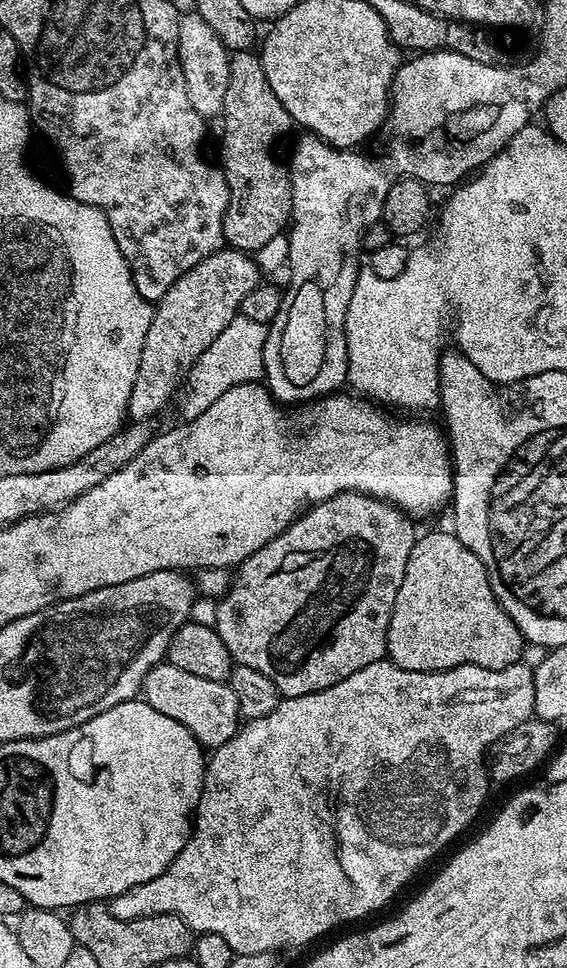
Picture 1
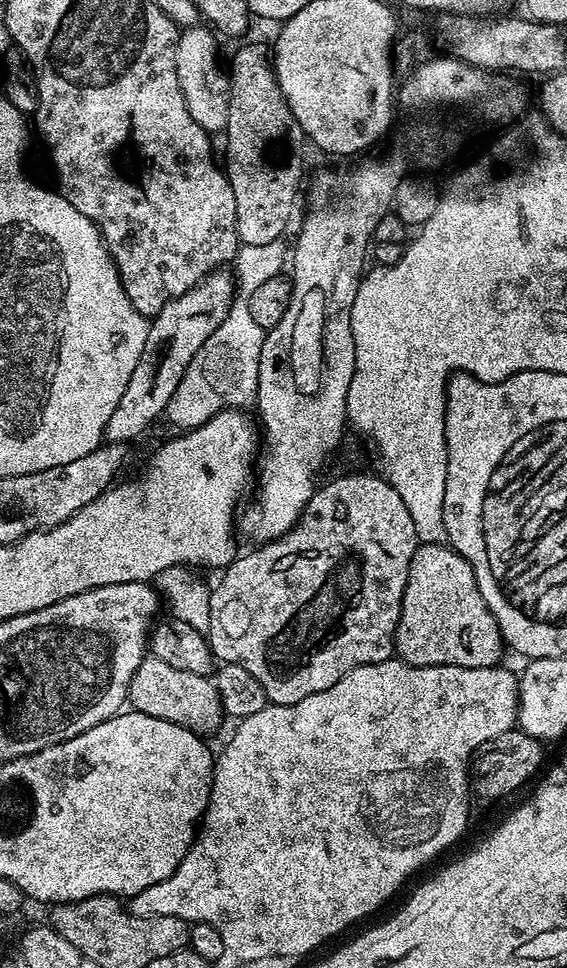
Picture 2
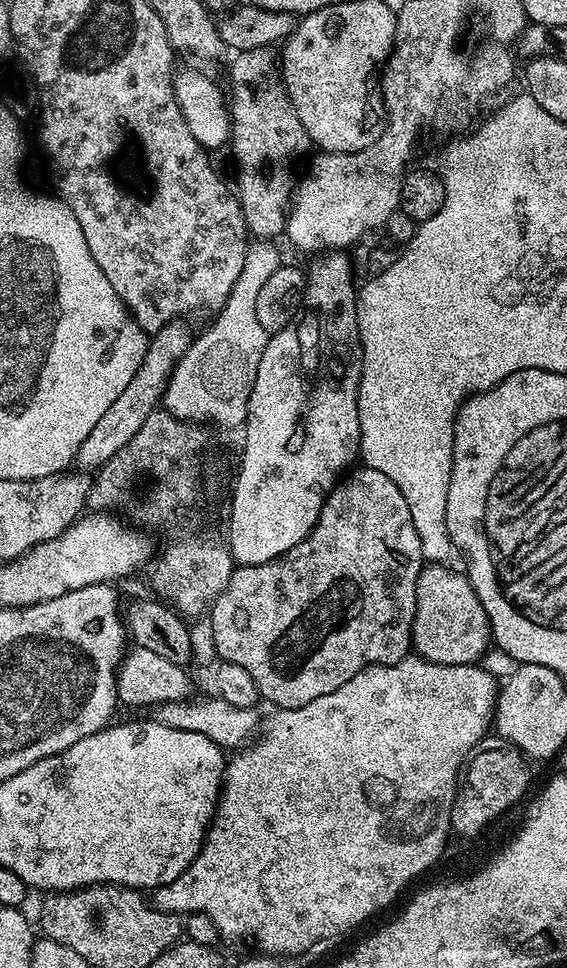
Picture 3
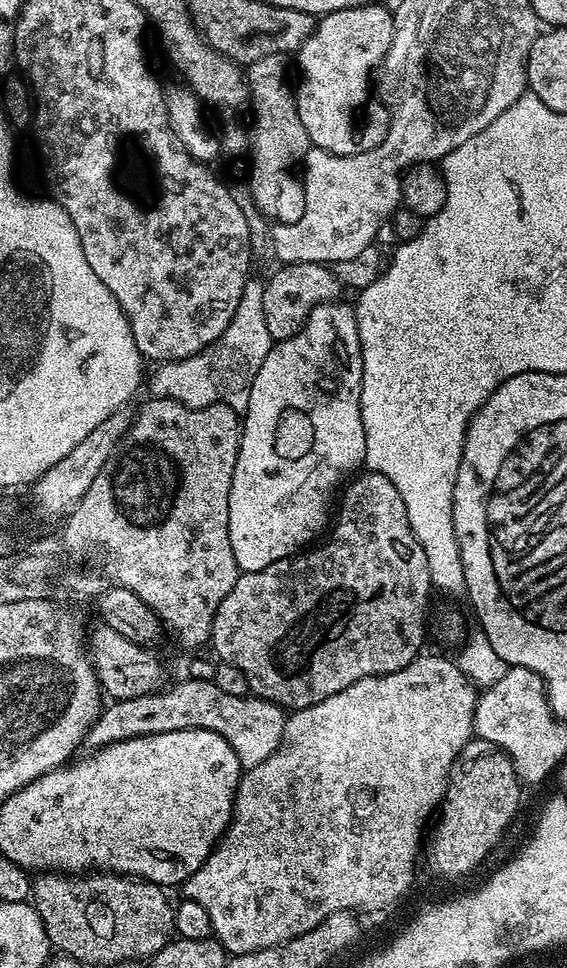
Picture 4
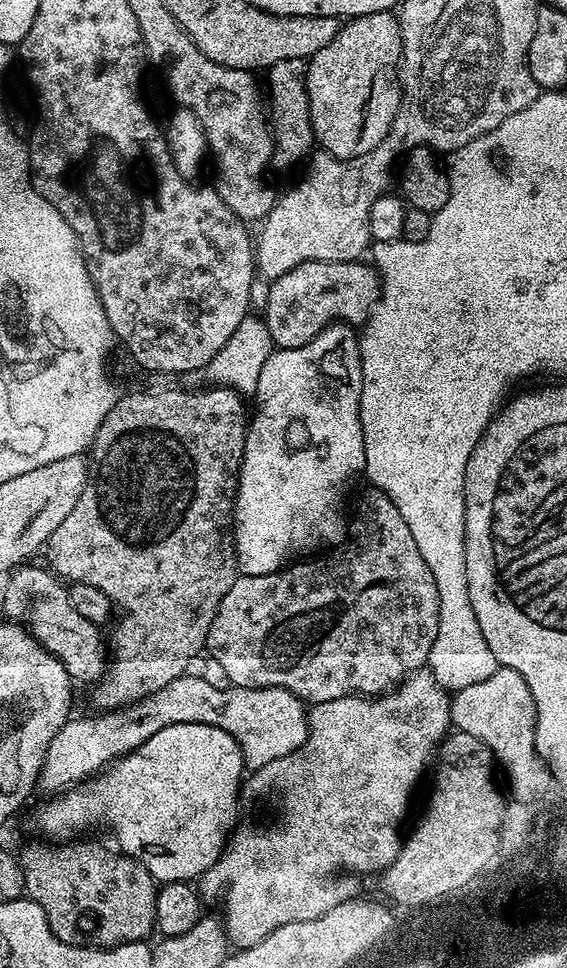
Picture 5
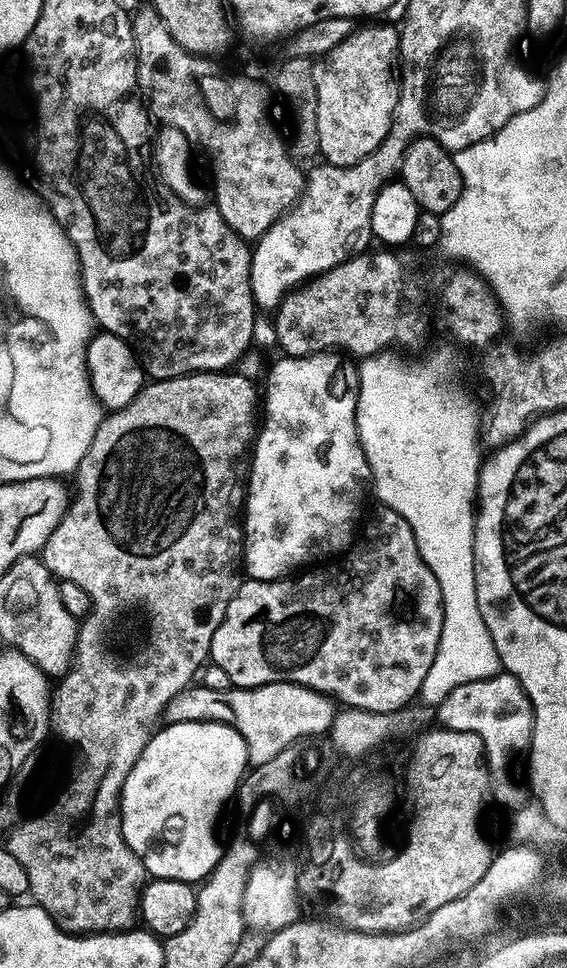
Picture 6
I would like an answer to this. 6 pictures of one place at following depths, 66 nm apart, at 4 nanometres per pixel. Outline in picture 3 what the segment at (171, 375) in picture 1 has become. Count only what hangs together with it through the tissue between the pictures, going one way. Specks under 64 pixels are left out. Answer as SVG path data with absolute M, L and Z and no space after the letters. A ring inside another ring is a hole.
M183 319L172 320L165 328L151 335L142 366L138 366L134 378L130 378L130 386L114 398L110 410L106 410L106 414L98 418L94 430L86 434L86 442L82 442L74 461L77 469L100 469L110 458L114 458L114 454L118 454L118 450L122 450L122 446L126 446L126 442L130 442L130 438L134 438L134 434L138 434L138 430L142 430L142 422L146 422L146 418L161 407L172 371L194 339L193 333L188 333L184 324L187 323Z

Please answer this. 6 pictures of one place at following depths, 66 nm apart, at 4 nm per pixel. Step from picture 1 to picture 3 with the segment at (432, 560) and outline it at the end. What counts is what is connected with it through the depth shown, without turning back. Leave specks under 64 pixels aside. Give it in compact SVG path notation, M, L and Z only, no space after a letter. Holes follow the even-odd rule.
M432 562L420 571L416 583L411 651L421 660L435 664L474 664L483 661L493 643L492 627L467 575L448 567L452 566Z

